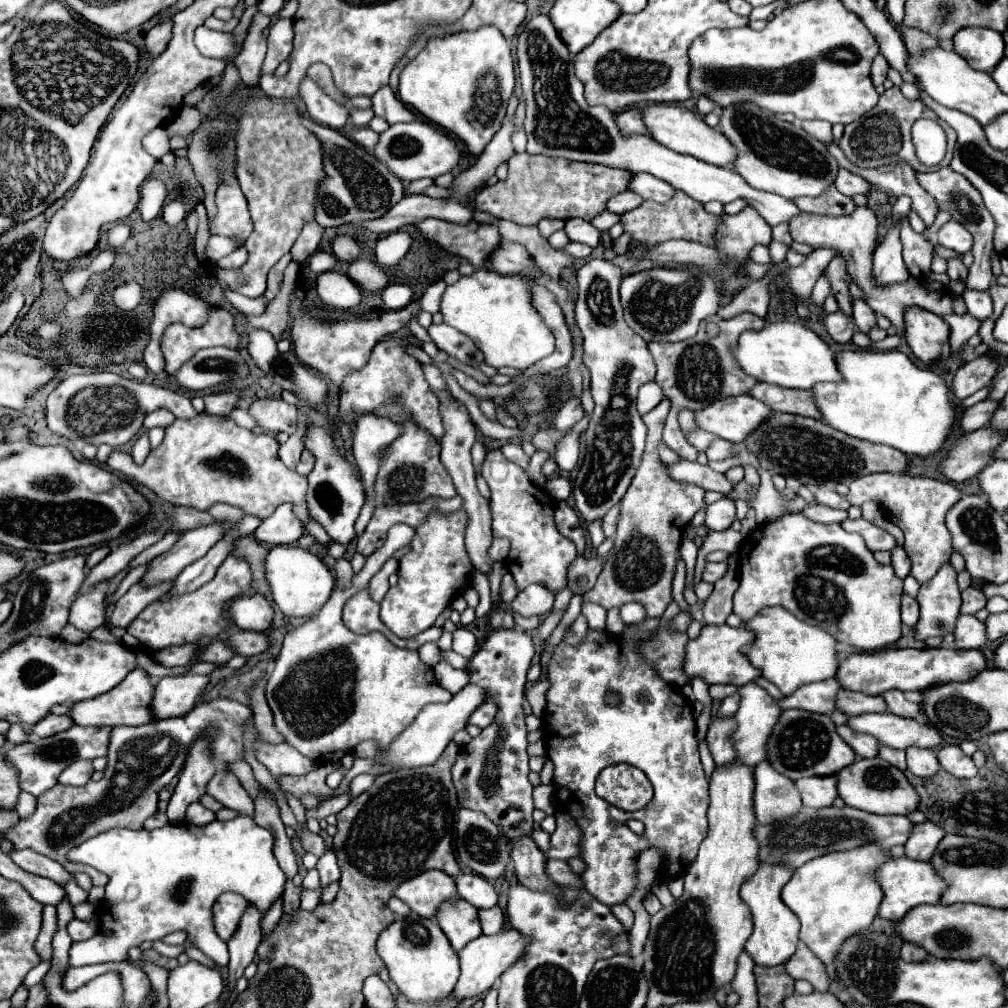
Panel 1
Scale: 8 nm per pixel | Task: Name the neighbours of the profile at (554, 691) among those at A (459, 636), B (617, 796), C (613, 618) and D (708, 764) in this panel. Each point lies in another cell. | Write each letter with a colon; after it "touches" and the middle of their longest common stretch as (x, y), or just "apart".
A: apart
B: touches (617, 805)
C: touches (613, 633)
D: touches (701, 762)

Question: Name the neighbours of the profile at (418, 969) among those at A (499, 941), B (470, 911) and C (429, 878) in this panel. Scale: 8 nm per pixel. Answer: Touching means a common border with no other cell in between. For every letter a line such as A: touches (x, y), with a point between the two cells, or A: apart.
A: touches (459, 974)
B: touches (445, 935)
C: touches (421, 915)

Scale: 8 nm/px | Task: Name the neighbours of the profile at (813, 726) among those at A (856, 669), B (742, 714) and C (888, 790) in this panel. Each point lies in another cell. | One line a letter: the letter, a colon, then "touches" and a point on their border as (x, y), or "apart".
A: apart
B: touches (770, 735)
C: touches (846, 766)

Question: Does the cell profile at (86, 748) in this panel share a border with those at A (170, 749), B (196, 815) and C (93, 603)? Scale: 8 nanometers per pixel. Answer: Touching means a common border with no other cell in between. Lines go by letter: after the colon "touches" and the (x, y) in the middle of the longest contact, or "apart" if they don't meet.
A: touches (108, 741)
B: apart
C: apart

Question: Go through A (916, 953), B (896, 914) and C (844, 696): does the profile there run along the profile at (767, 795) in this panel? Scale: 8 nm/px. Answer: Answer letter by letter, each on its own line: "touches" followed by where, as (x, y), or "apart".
A: apart
B: apart
C: apart

